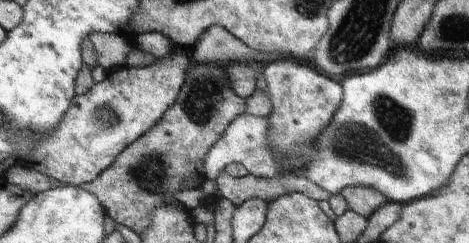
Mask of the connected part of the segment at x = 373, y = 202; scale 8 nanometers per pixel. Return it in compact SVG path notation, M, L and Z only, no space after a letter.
M347 186L339 190L348 209L368 218L376 209L390 202L379 190L367 186Z

